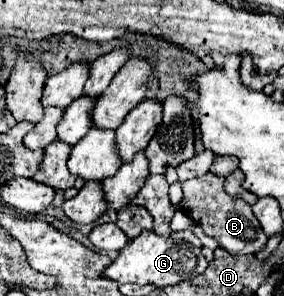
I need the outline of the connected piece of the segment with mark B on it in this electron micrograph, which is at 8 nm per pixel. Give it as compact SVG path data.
M205 173L203 177L191 179L183 183L183 211L189 213L189 217L201 225L201 229L213 237L221 249L225 249L231 255L255 255L259 253L265 243L267 235L263 229L259 229L257 217L251 213L251 205L235 199L225 193L223 189L223 177L217 177L213 173Z

